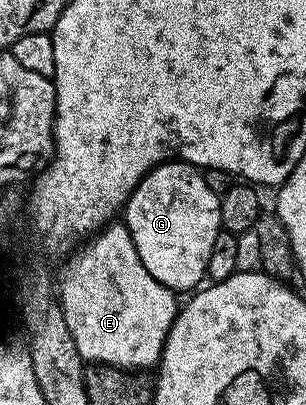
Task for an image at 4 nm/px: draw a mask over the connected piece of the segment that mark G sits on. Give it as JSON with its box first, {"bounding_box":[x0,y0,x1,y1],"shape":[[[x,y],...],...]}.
{"bounding_box":[122,162,222,294],"shape":[[[165,162],[151,168],[124,205],[122,220],[134,238],[142,266],[162,286],[184,294],[205,279],[206,262],[222,225],[220,197],[206,186],[201,169],[183,162]]]}

